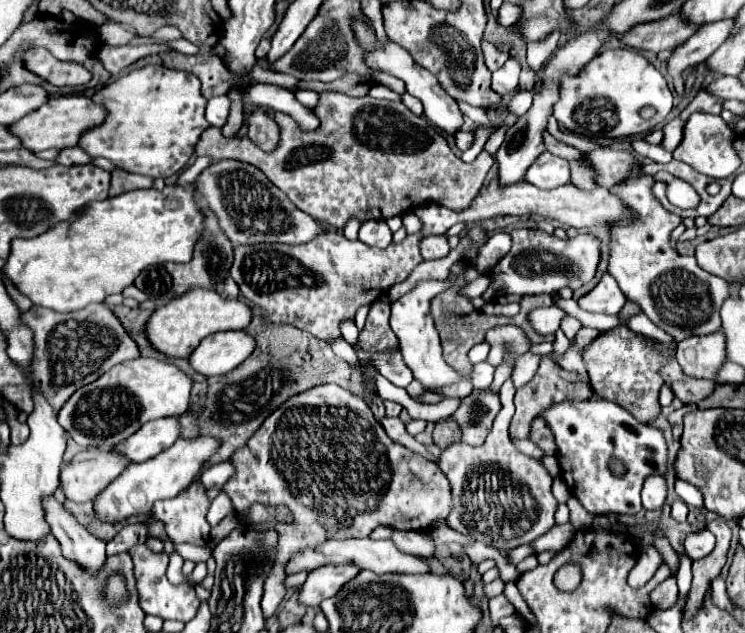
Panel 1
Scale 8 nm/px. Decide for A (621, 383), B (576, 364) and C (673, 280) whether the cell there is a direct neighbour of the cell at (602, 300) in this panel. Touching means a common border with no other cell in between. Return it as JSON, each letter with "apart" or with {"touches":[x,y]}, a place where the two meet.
{"A":{"touches":[622,307]},"B":"apart","C":{"touches":[618,284]}}

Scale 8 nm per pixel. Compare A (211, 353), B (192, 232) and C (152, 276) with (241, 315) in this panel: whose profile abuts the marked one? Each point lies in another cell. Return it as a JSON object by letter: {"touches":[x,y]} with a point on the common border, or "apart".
{"A":{"touches":[212,334]},"B":"apart","C":{"touches":[191,290]}}

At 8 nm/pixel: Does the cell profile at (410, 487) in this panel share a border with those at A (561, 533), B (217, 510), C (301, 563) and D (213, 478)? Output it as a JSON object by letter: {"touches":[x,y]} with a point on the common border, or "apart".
{"A":"apart","B":{"touches":[229,497]},"C":{"touches":[307,549]},"D":{"touches":[230,475]}}

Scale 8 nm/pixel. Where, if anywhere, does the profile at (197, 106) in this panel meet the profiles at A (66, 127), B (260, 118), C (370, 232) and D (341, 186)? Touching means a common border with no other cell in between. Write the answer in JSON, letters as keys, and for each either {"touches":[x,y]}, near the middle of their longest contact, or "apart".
{"A":{"touches":[97,124]},"B":"apart","C":"apart","D":{"touches":[198,138]}}

